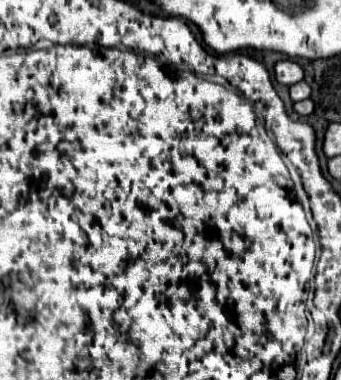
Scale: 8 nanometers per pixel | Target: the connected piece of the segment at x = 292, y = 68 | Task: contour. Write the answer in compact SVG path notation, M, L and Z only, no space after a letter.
M280 60L274 66L274 76L276 76L276 80L280 84L292 86L292 84L296 84L296 82L300 82L304 78L304 72L294 60Z

